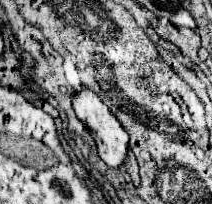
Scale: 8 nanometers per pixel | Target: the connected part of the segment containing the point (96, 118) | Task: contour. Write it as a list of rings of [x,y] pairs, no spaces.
[[[83,87],[81,91],[73,93],[73,109],[91,131],[99,147],[99,157],[109,167],[123,165],[127,157],[129,135],[121,127],[117,117],[111,113],[111,109],[101,101],[101,97],[91,89]]]

